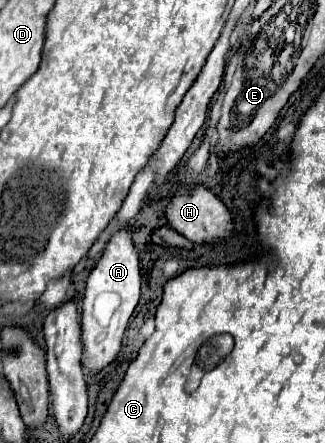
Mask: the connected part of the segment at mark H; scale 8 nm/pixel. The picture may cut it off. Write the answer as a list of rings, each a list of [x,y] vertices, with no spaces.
[[[203,183],[193,185],[193,187],[179,185],[177,193],[171,197],[171,201],[165,207],[165,219],[177,233],[181,233],[183,237],[187,237],[193,243],[211,243],[211,241],[223,239],[231,233],[231,215],[227,211],[227,207]]]

